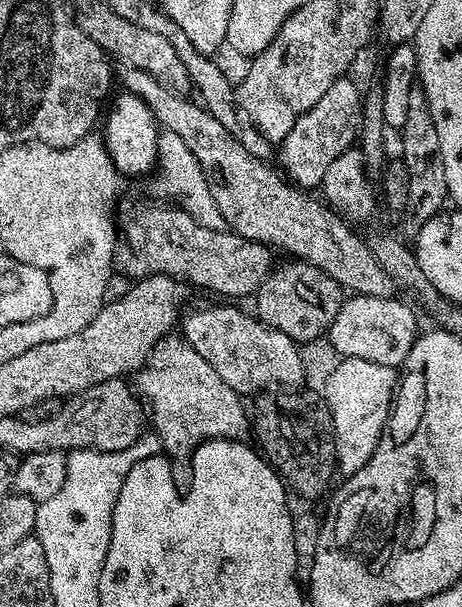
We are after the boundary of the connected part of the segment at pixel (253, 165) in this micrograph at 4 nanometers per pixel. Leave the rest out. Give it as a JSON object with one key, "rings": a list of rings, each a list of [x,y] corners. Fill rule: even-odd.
{"rings":[[[127,68],[125,72],[121,88],[125,92],[144,99],[144,103],[152,111],[154,120],[159,126],[167,133],[180,135],[180,139],[184,139],[184,147],[188,147],[188,151],[196,155],[196,163],[200,163],[200,167],[206,172],[206,182],[212,191],[212,199],[216,199],[220,215],[224,217],[227,226],[233,232],[240,234],[244,239],[265,245],[271,250],[283,249],[284,252],[290,253],[286,255],[291,258],[301,259],[309,265],[320,267],[320,271],[336,279],[336,283],[351,294],[364,297],[395,296],[394,280],[388,275],[388,271],[384,271],[384,267],[380,267],[376,255],[372,255],[367,238],[357,237],[349,229],[351,226],[335,210],[331,209],[325,200],[317,201],[314,195],[307,190],[299,189],[297,185],[287,180],[273,164],[260,158],[254,158],[245,149],[236,133],[224,127],[197,100],[188,101],[187,96],[166,88],[155,77],[148,75],[148,71]]]}

